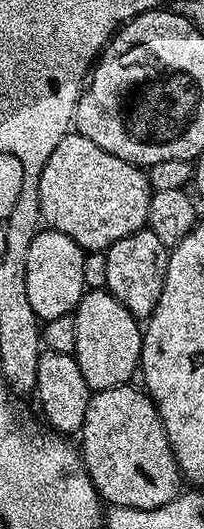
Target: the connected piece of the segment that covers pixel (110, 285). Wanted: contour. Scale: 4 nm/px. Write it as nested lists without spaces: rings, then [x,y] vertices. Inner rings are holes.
[[[143,230],[120,238],[120,242],[105,249],[105,254],[108,262],[105,291],[112,293],[133,316],[153,316],[164,290],[168,246],[154,232]]]

